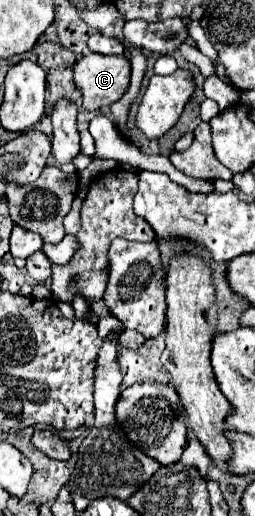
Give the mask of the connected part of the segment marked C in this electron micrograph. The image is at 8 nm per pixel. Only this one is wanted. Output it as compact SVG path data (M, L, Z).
M88 52L74 64L74 84L82 90L82 106L90 112L118 102L130 84L130 62L124 56L98 56Z

